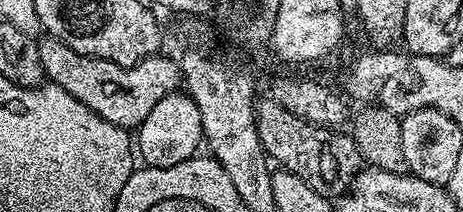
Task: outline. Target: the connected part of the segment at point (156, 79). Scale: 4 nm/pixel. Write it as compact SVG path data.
M156 54L153 57L147 57L126 69L122 68L120 64L110 63L108 60L98 59L97 57L86 56L84 59L78 59L78 57L70 55L72 59L56 59L58 61L56 65L52 65L54 61L50 61L50 67L60 67L60 63L66 63L64 67L70 67L70 69L64 69L64 71L68 71L70 75L66 75L66 73L64 75L54 75L53 84L59 86L64 83L63 89L68 94L74 95L80 102L86 103L91 110L94 110L100 118L106 119L107 122L127 129L136 129L162 97L177 92L181 86L181 66L175 60L173 62L164 56Z

